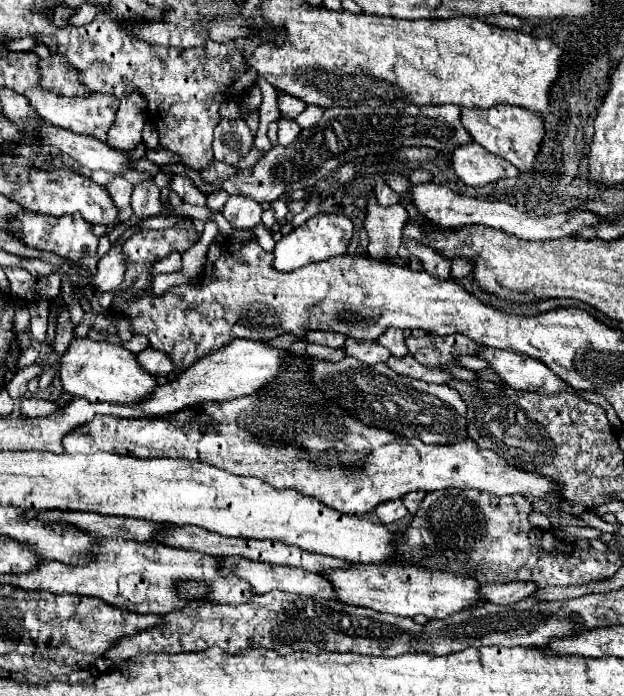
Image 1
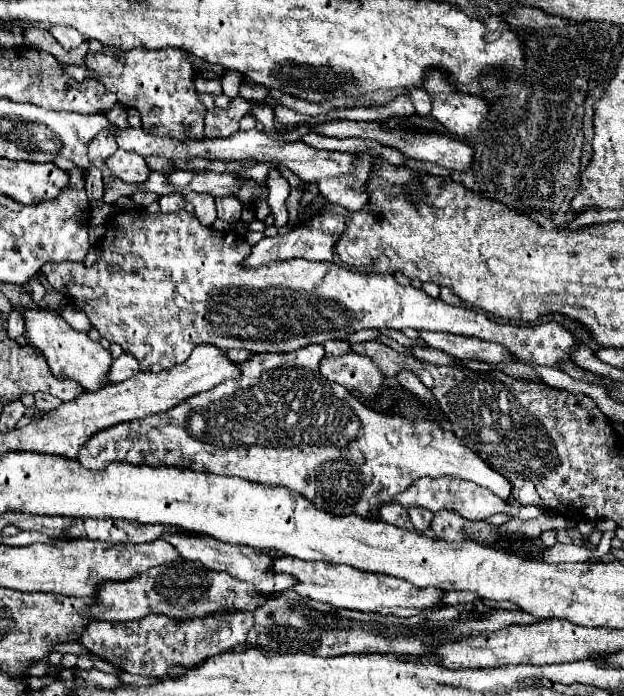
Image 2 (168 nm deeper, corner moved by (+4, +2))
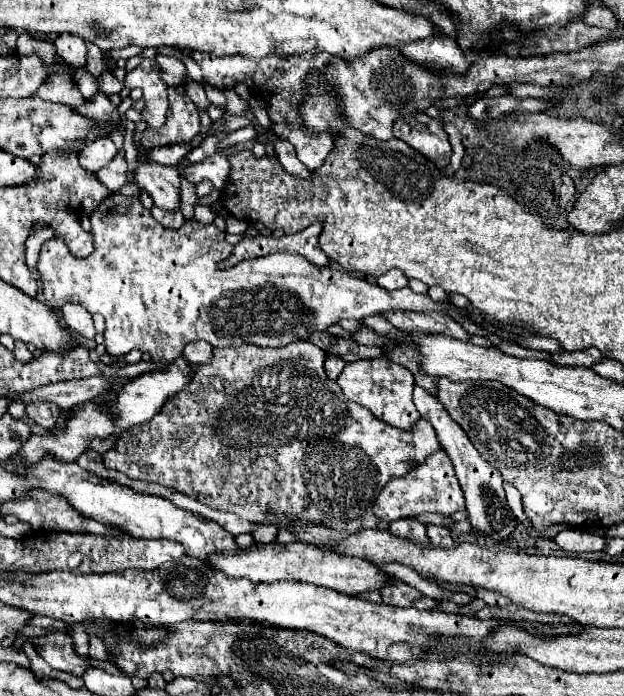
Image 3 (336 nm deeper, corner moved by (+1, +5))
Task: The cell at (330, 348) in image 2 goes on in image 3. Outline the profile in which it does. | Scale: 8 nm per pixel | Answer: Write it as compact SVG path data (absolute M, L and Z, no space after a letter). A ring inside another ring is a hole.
M327 355L327 359L325 359L325 371L327 371L327 375L331 379L337 379L339 373L343 371L343 367L345 367L345 359L343 357L339 357L339 355Z

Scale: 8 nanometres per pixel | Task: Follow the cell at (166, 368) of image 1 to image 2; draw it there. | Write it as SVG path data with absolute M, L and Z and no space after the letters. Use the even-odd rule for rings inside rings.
M122 354L120 358L116 358L110 366L110 372L108 372L108 380L110 384L116 384L116 382L124 382L128 378L132 378L134 374L140 372L140 364L134 362L134 358L130 354Z

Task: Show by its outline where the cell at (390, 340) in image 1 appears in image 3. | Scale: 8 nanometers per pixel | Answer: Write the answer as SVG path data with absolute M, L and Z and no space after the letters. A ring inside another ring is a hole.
M415 385L413 403L415 403L417 411L421 413L421 417L425 417L435 427L439 443L447 451L447 455L449 455L449 459L451 459L451 463L455 467L457 479L459 479L461 489L465 493L467 513L469 513L469 521L471 521L473 529L475 531L483 531L485 535L491 535L493 541L509 539L509 535L515 531L515 515L511 513L511 509L507 505L505 489L503 489L503 479L501 479L499 471L493 465L489 465L489 463L483 461L483 457L479 455L479 451L467 439L467 433L451 419L451 415L447 415L445 407L439 403L439 399L435 395L431 395L423 387Z

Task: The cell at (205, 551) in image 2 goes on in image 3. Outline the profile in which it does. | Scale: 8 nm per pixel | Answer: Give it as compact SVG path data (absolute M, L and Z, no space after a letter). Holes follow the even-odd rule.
M49 455L47 459L41 459L39 463L31 465L25 473L27 473L27 479L31 485L63 495L83 515L93 517L105 525L123 527L123 531L133 535L133 537L139 537L139 539L171 539L171 541L181 543L185 547L187 555L201 557L201 559L207 559L213 553L233 555L239 551L235 535L225 531L219 523L205 519L199 513L179 509L161 497L135 493L127 485L121 485L117 481L109 481L109 479L101 479L89 471L83 471L77 463L65 465L65 463L59 463L57 459L53 459Z

